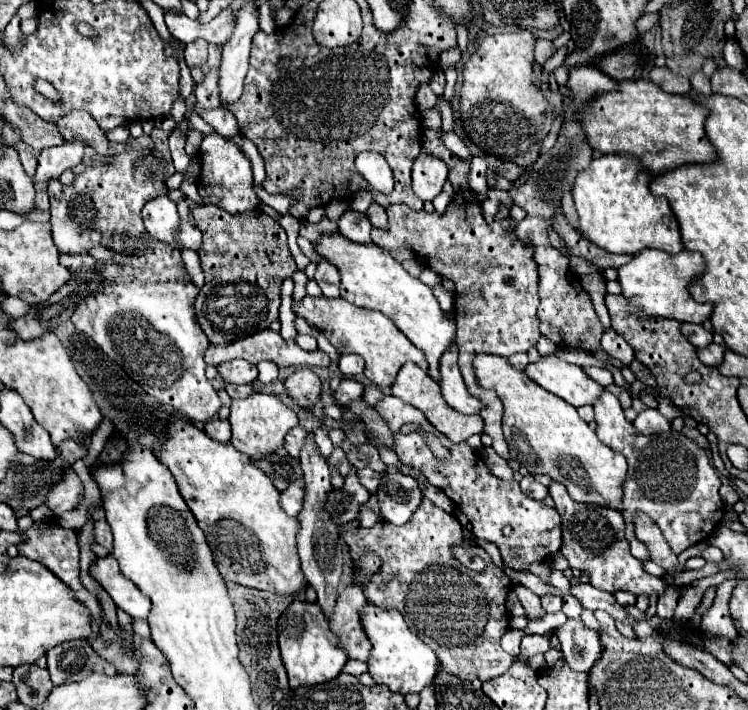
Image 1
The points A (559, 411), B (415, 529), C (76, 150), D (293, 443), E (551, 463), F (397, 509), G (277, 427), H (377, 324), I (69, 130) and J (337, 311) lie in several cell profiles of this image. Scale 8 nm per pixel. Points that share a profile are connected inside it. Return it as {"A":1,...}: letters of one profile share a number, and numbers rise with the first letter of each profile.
{"A":1,"B":2,"C":3,"D":4,"E":1,"F":5,"G":6,"H":7,"I":8,"J":7}

